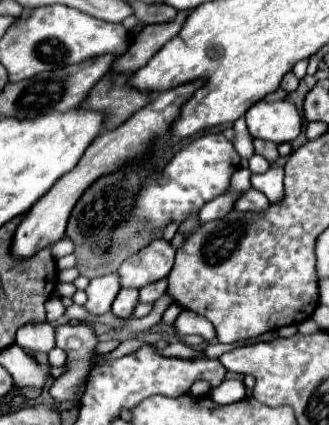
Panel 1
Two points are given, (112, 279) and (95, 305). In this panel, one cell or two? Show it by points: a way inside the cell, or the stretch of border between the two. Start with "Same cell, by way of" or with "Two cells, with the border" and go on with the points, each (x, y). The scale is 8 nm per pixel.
Same cell, by way of (94, 303)

